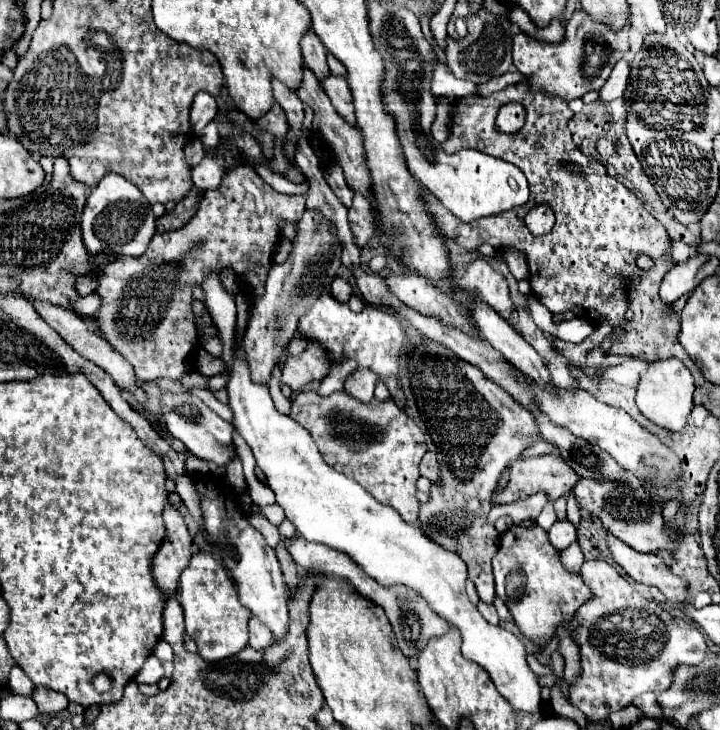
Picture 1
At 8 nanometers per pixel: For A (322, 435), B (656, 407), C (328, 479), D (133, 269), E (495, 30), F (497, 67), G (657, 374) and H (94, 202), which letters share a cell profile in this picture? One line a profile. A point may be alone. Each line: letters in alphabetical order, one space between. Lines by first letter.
A
B G
C
D
E F
H

